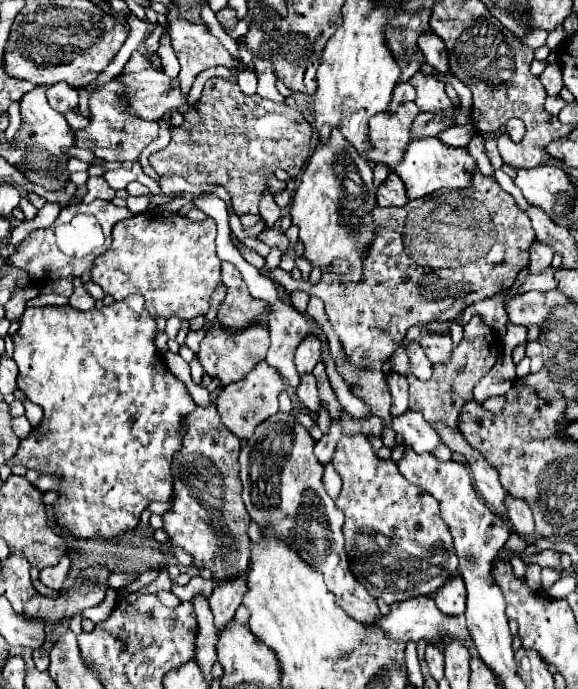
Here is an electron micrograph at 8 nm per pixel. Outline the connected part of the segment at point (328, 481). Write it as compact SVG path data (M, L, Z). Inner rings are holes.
M326 463L326 465L324 465L324 487L326 487L326 491L328 491L328 495L330 495L332 499L336 499L338 493L340 493L340 489L342 489L340 475L336 473L336 469L334 469L332 463Z

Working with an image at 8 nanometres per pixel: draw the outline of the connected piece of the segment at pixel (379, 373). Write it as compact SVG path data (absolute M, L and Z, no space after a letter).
M476 171L476 175L474 175L472 187L468 187L468 189L442 189L442 191L432 193L432 195L428 195L428 197L408 201L404 207L386 207L386 209L382 209L382 207L378 205L378 207L372 211L372 217L374 217L374 241L372 241L372 245L366 249L366 257L362 257L362 271L364 271L364 273L362 273L362 281L358 281L358 283L354 283L354 285L346 285L346 283L340 279L342 275L346 275L346 273L350 271L350 265L346 265L346 261L334 261L334 265L322 275L322 279L320 279L316 285L312 285L310 281L305 281L304 279L295 280L291 277L290 272L284 271L279 267L271 269L269 271L269 277L273 281L275 280L283 285L290 292L297 290L304 291L310 293L310 295L316 295L316 297L320 297L320 299L324 301L328 321L330 321L332 329L336 331L336 335L338 335L338 339L340 339L340 345L342 345L342 359L344 359L344 361L354 361L354 365L362 365L362 369L366 369L366 373L362 373L362 381L358 381L358 389L352 389L352 393L354 393L358 399L362 399L362 401L366 403L366 407L370 409L372 415L378 415L378 417L382 417L382 419L386 421L381 439L384 446L392 448L396 441L395 433L390 423L390 389L386 389L386 377L384 377L384 371L382 371L382 363L398 349L398 345L402 343L406 331L408 331L412 325L416 325L418 321L450 321L450 319L456 319L468 305L474 305L474 303L478 303L478 301L490 299L490 297L498 295L500 291L508 289L508 287L514 283L518 271L520 271L524 265L528 265L528 249L530 249L530 245L534 243L536 237L534 237L534 229L532 229L532 225L530 225L528 215L518 209L514 197L512 197L510 193L502 191L502 187L500 187L494 179L484 177L484 175L478 173L478 171Z

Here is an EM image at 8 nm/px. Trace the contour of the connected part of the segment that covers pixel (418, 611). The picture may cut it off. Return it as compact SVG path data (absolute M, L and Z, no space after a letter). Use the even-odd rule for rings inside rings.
M410 597L406 601L390 605L390 615L382 615L380 621L376 621L378 627L382 627L392 639L396 641L442 641L442 639L458 639L458 641L470 641L470 631L466 627L464 615L446 615L440 609L436 609L432 597Z

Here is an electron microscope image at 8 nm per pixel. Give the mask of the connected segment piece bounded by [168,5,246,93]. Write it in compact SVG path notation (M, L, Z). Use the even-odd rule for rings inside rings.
M176 5L170 7L168 21L170 21L172 47L174 47L174 51L176 51L176 57L178 57L178 61L180 61L180 67L182 67L182 69L180 69L180 87L182 87L182 93L190 91L190 81L192 81L200 71L204 71L204 69L210 69L210 67L216 67L216 65L224 65L224 67L234 69L234 71L238 71L238 73L246 71L246 65L244 65L240 59L232 57L232 55L222 47L222 43L220 43L216 37L210 35L210 31L206 29L206 25L194 25L194 23L182 19L180 13L178 13L178 9L176 9Z

